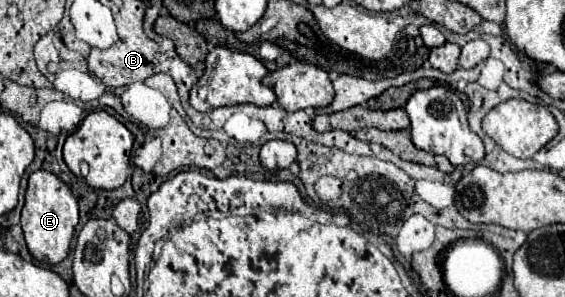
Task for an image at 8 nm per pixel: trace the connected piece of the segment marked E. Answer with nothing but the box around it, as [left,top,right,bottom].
[21,171,79,265]

